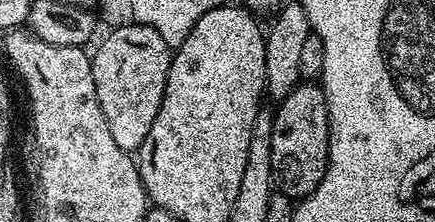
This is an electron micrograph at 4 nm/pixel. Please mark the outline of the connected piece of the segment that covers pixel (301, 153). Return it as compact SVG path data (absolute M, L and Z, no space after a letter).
M307 80L295 86L293 92L289 92L289 96L285 96L285 100L274 107L271 120L271 177L278 193L293 200L302 200L315 191L317 184L321 184L327 167L330 131L327 97L322 85L314 81Z

